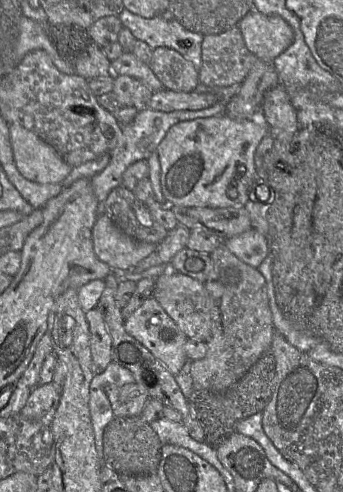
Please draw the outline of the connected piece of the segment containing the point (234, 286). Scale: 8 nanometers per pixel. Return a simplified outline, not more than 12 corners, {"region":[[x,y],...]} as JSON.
{"region":[[223,242],[215,322],[193,387],[225,391],[271,348],[264,275]]}

